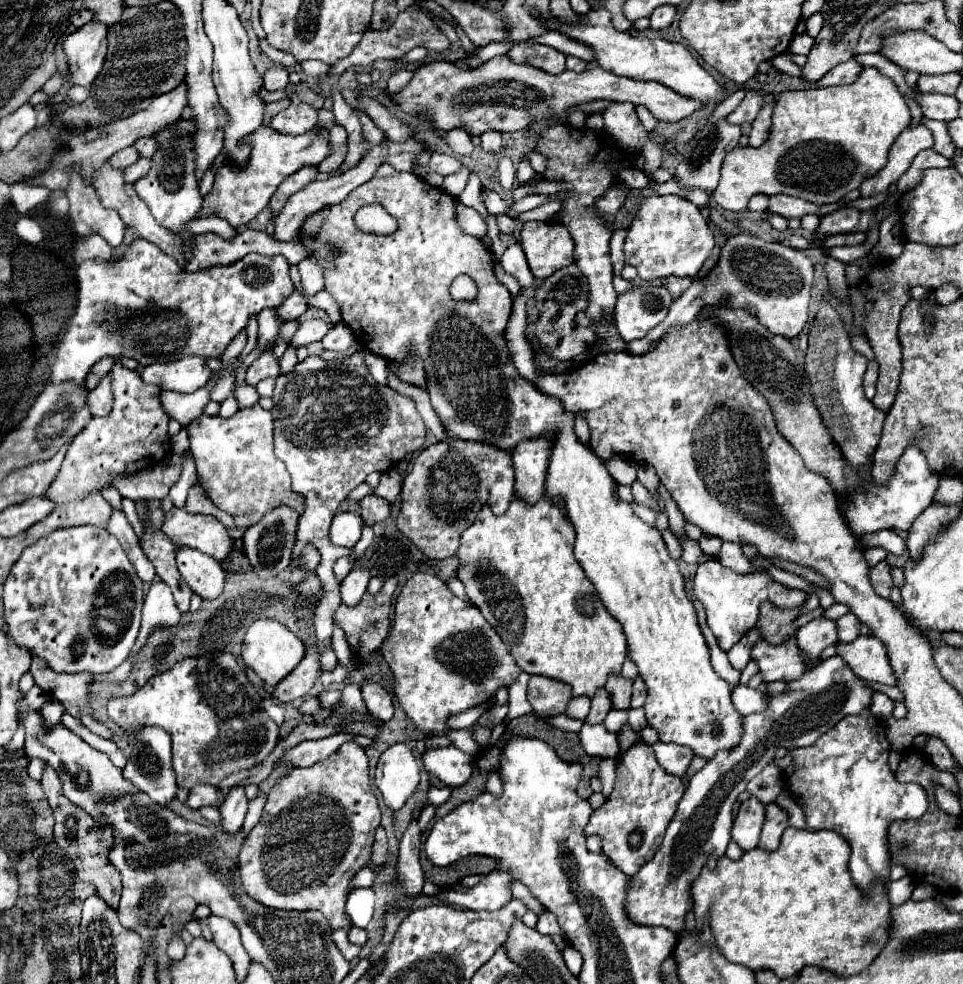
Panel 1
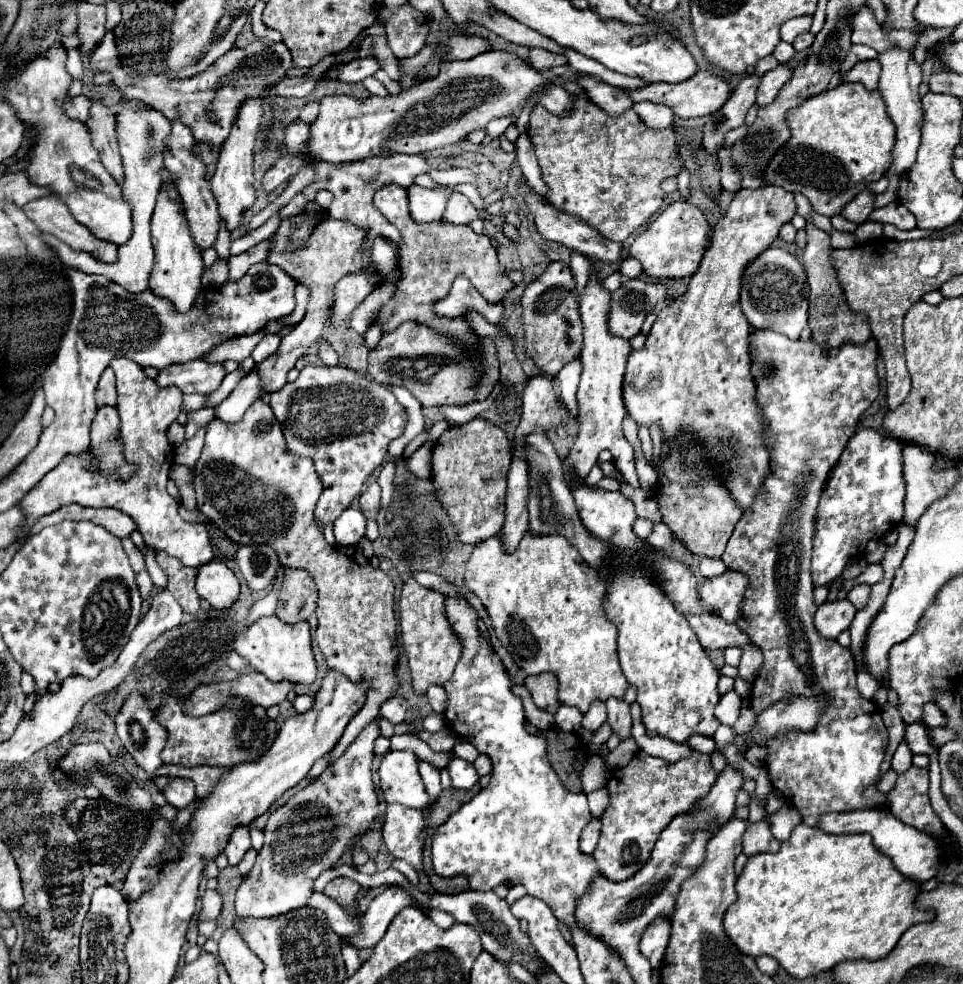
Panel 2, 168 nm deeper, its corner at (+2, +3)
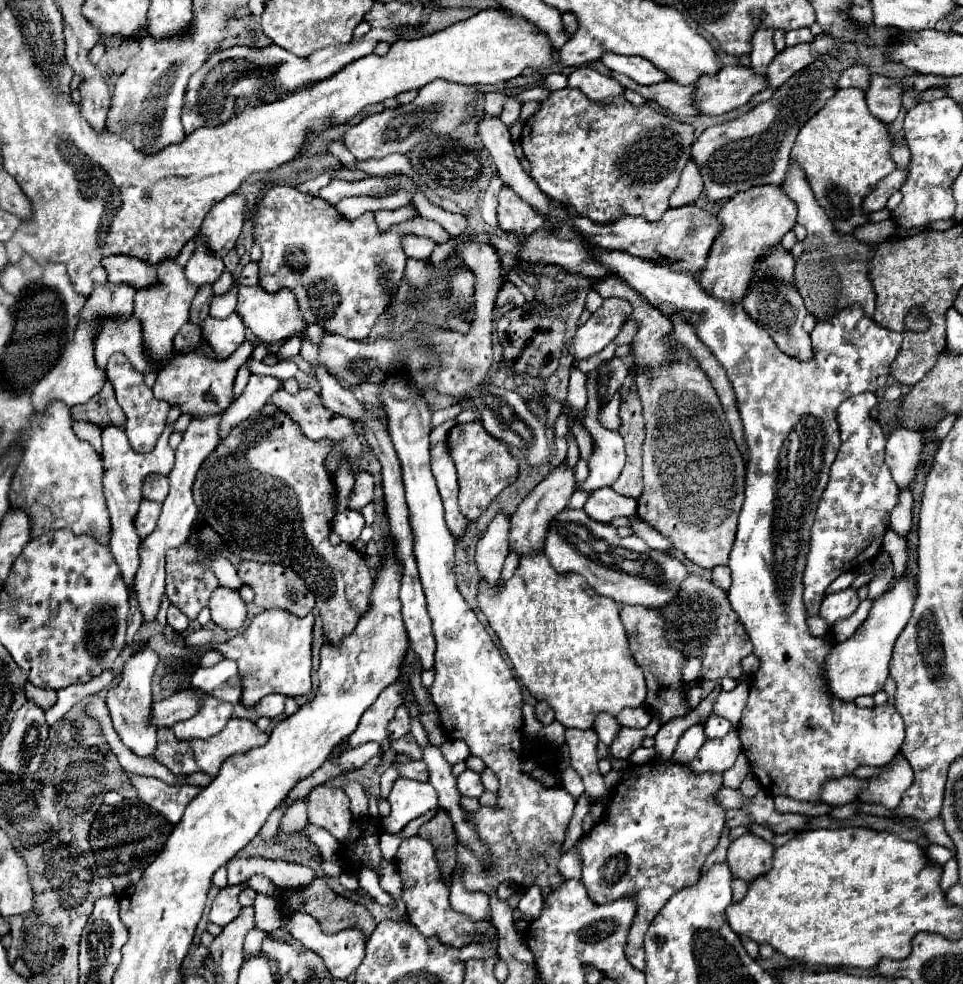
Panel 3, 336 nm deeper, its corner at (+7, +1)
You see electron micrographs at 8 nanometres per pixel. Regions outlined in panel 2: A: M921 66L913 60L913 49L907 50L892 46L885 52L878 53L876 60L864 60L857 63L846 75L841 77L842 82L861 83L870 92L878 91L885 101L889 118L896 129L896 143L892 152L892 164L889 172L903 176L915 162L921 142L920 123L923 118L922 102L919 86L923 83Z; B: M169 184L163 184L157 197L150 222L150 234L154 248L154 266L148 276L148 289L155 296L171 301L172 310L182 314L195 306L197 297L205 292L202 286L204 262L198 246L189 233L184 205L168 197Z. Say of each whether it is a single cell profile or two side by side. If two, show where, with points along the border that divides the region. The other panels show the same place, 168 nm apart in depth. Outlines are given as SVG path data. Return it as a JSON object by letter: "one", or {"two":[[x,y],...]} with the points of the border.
{"A":{"two":[[878,59],[880,67],[877,83],[878,90]]},"B":"one"}

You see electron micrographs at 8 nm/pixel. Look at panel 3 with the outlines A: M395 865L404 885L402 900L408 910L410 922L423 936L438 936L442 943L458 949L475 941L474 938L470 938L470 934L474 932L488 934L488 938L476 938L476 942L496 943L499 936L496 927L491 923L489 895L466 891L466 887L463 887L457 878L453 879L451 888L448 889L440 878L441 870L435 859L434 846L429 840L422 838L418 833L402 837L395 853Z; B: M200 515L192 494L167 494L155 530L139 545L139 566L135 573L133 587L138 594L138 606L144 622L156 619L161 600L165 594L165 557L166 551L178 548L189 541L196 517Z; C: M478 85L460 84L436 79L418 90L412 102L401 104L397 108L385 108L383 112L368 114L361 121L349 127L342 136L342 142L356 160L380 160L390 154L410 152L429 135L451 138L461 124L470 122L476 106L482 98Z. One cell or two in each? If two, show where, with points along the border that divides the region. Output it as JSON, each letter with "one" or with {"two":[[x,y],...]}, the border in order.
{"A":{"two":[[449,889],[448,901],[456,911],[469,919],[490,923]]},"B":"one","C":"one"}

